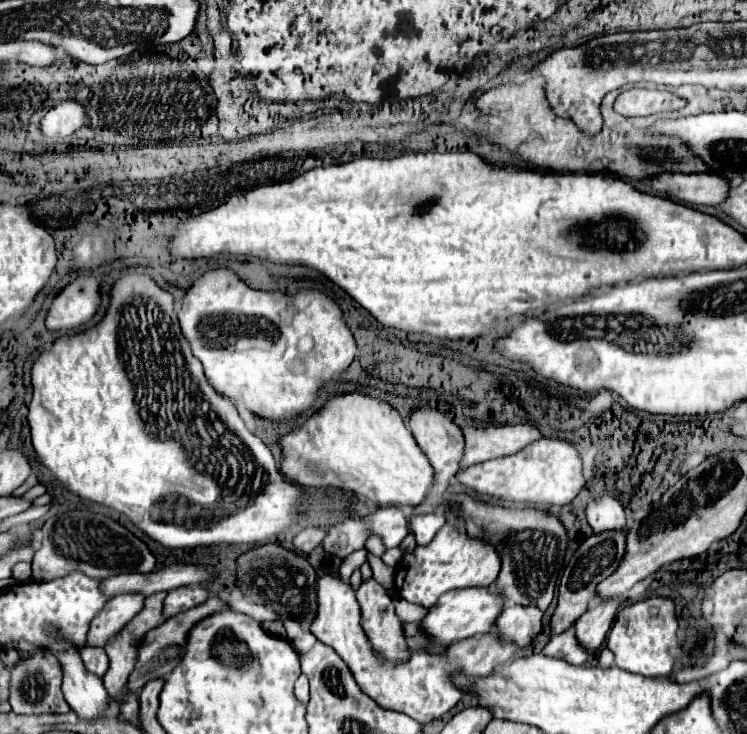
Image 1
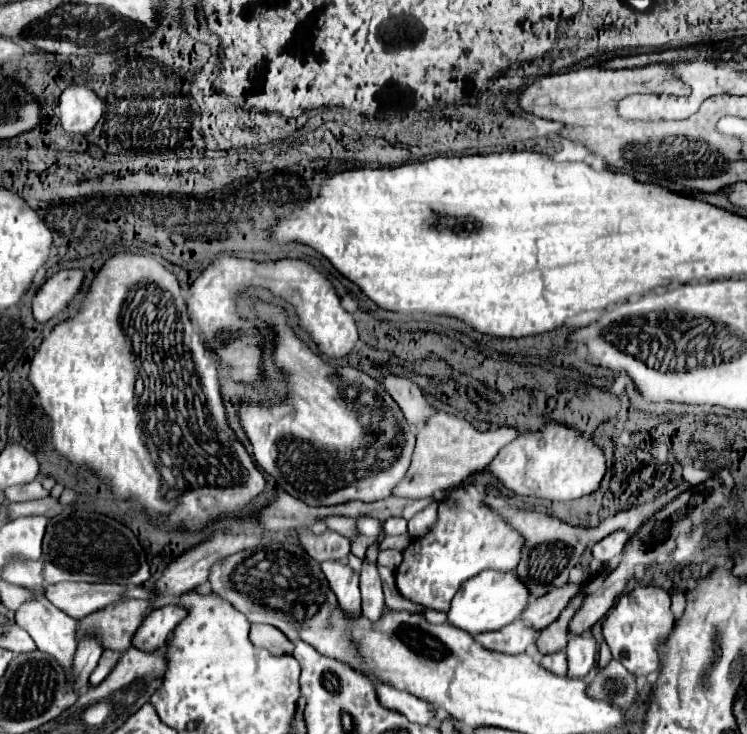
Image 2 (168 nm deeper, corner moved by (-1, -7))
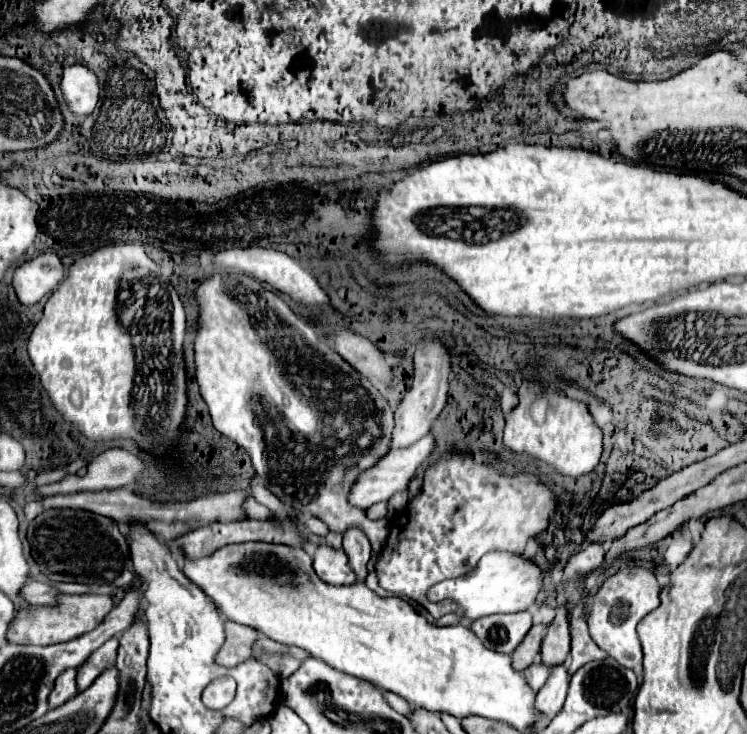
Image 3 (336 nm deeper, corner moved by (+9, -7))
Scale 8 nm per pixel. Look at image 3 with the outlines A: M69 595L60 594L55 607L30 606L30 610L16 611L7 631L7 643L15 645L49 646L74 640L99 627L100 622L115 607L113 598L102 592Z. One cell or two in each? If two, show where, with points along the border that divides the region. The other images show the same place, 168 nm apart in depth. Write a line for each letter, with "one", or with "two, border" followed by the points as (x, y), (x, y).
A: one

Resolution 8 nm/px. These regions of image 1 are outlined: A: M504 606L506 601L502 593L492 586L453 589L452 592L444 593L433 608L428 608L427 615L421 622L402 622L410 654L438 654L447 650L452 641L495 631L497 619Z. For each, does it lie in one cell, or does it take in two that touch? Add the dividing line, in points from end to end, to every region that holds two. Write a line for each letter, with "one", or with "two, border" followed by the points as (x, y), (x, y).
A: two, border (420, 622), (422, 629), (434, 641), (447, 646)

